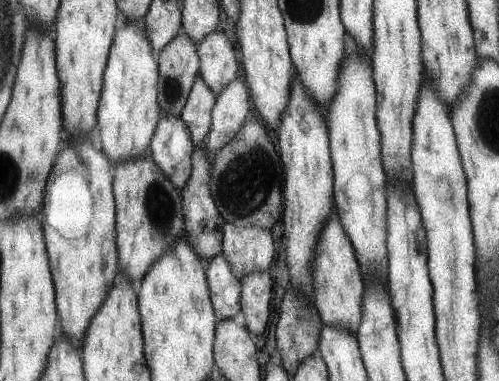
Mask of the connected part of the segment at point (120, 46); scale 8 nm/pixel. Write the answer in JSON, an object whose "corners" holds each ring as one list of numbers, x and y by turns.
{"corners":[[121,20,113,34,113,43,110,45,109,56,102,73,96,124,100,150,108,156,111,165,148,152,156,123,162,118,156,88,158,63,145,36,141,22]]}

